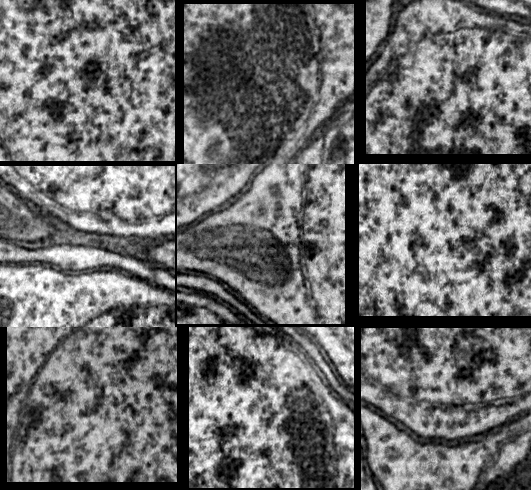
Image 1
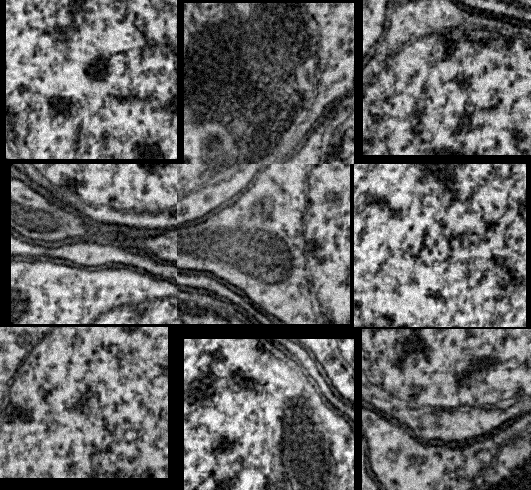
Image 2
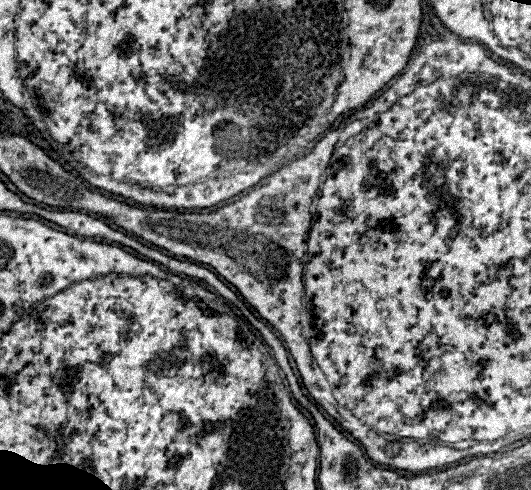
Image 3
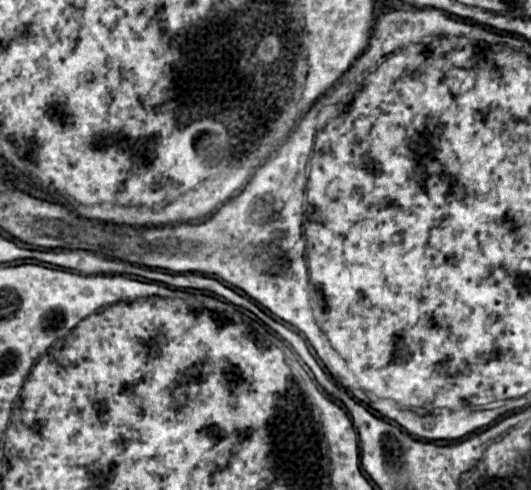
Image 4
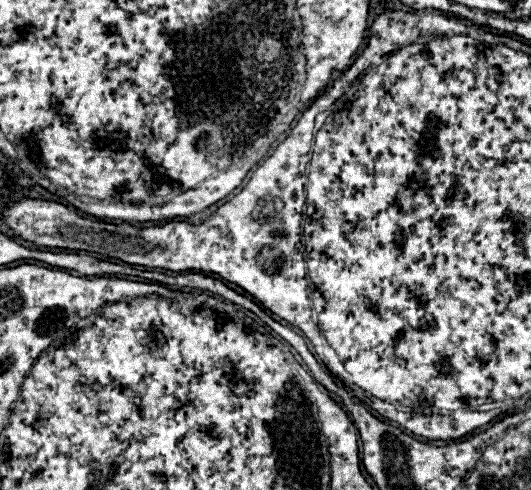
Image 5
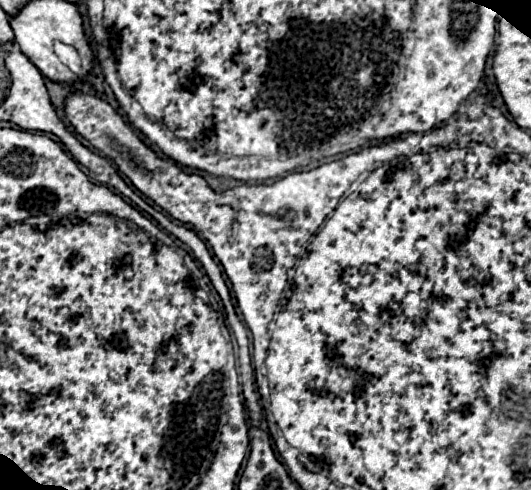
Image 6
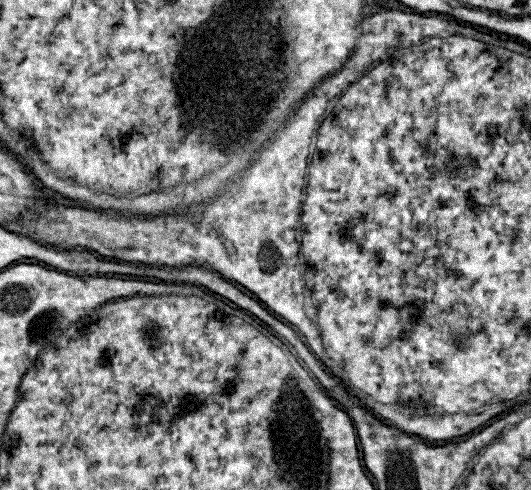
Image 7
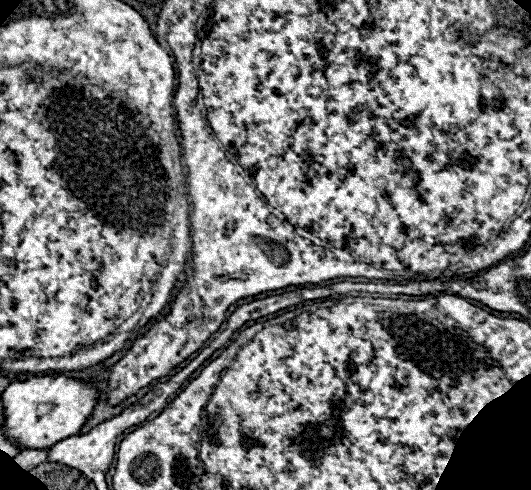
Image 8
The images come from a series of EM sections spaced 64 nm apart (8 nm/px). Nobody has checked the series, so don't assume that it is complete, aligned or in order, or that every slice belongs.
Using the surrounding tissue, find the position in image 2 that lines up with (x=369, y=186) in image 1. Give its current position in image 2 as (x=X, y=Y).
(x=360, y=198)

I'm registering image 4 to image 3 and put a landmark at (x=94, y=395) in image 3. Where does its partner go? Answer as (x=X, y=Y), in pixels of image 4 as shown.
(x=126, y=425)

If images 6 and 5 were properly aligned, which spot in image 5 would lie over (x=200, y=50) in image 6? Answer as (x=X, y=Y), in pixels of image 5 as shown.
(x=110, y=111)

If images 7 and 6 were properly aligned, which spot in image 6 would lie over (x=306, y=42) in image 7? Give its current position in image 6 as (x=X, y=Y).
(x=404, y=91)

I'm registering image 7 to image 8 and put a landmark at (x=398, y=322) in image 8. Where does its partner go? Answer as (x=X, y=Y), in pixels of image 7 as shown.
(x=293, y=396)

